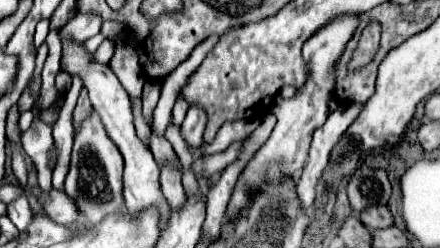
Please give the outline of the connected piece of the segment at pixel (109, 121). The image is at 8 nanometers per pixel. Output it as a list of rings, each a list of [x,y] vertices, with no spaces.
[[[61,42],[63,56],[61,56],[61,70],[69,76],[79,76],[83,80],[83,86],[89,92],[89,100],[93,108],[99,112],[103,126],[109,134],[109,138],[117,144],[125,158],[125,172],[123,172],[123,198],[127,206],[127,214],[137,216],[149,206],[157,206],[161,212],[161,228],[165,228],[169,220],[169,204],[161,194],[159,186],[159,164],[155,162],[151,150],[137,138],[133,128],[133,114],[129,104],[129,94],[121,86],[119,78],[113,74],[113,70],[107,64],[99,64],[93,60],[93,56],[85,50],[83,42]]]

